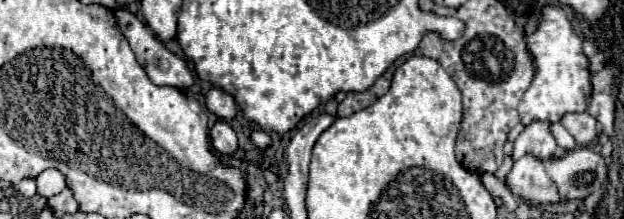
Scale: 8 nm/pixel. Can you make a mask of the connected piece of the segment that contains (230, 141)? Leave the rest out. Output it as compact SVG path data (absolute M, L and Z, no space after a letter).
M218 120L212 130L210 130L210 138L212 138L212 146L222 154L222 156L232 156L238 150L238 138L234 134L234 130L224 122Z

